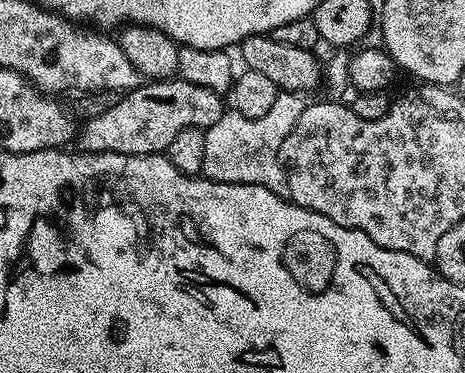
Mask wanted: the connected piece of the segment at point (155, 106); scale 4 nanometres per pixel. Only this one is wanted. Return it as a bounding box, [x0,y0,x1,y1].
[75,78,227,154]

